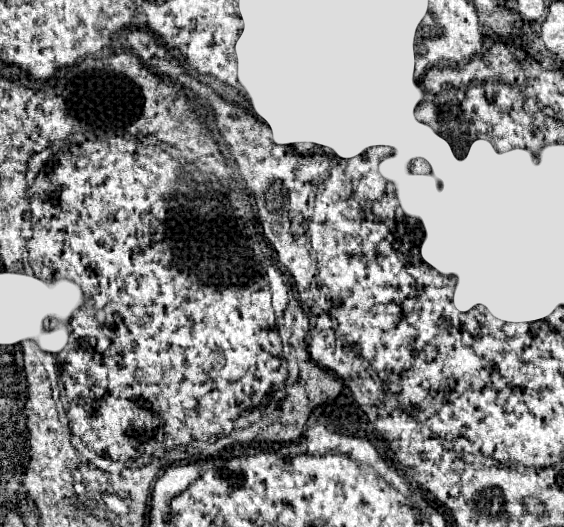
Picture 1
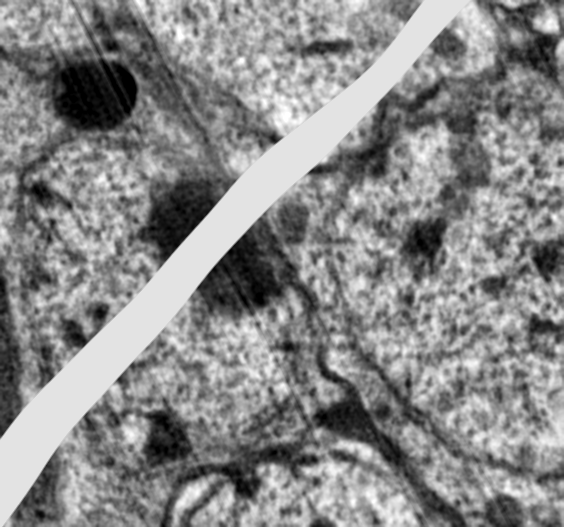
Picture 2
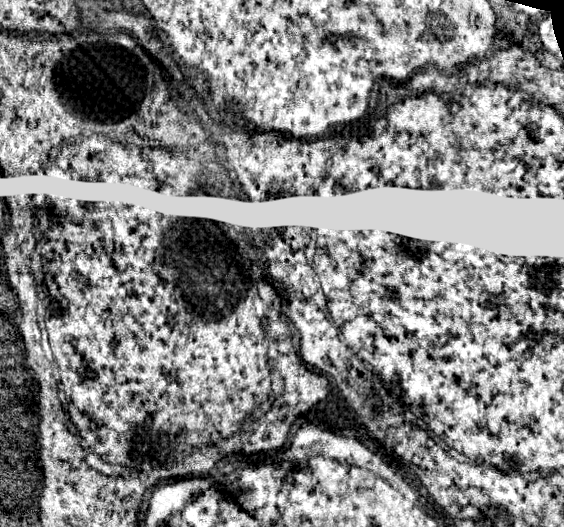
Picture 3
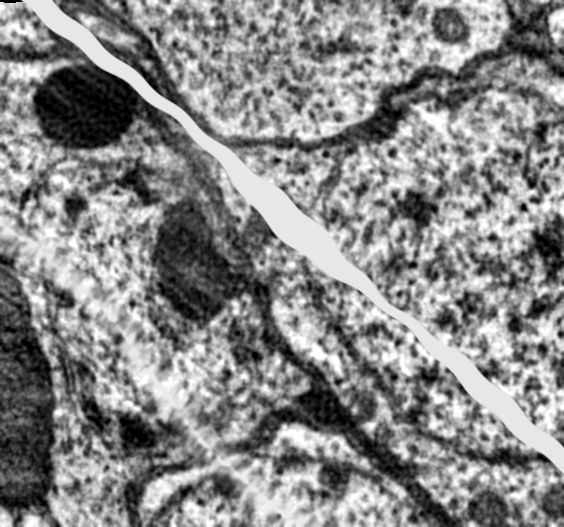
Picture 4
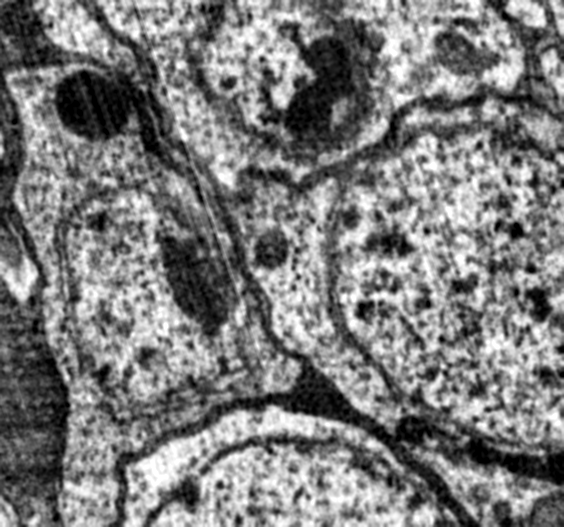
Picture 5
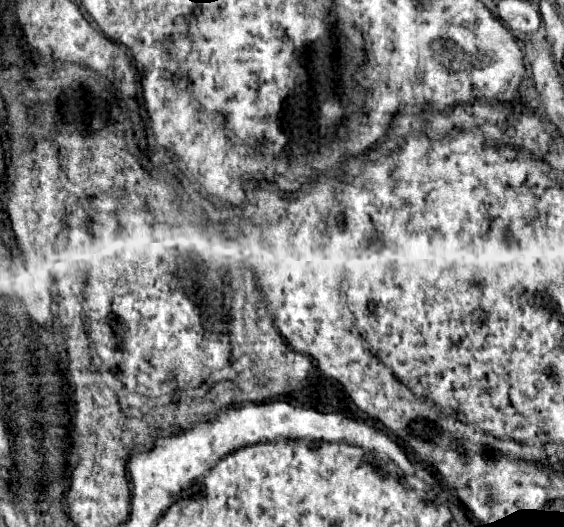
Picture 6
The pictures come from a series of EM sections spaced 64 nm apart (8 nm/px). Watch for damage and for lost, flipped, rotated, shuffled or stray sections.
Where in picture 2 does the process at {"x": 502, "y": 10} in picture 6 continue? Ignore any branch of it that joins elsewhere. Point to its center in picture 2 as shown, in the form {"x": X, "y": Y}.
{"x": 546, "y": 23}

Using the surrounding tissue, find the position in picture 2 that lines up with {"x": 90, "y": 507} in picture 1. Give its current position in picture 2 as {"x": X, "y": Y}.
{"x": 109, "y": 524}

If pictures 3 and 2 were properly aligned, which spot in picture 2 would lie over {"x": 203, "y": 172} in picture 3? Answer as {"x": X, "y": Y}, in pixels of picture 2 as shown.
{"x": 189, "y": 172}

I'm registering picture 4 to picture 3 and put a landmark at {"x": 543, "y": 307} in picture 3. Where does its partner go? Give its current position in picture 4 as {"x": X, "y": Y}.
{"x": 550, "y": 276}

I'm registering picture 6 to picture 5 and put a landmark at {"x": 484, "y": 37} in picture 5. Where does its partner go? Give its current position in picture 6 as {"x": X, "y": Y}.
{"x": 475, "y": 38}

